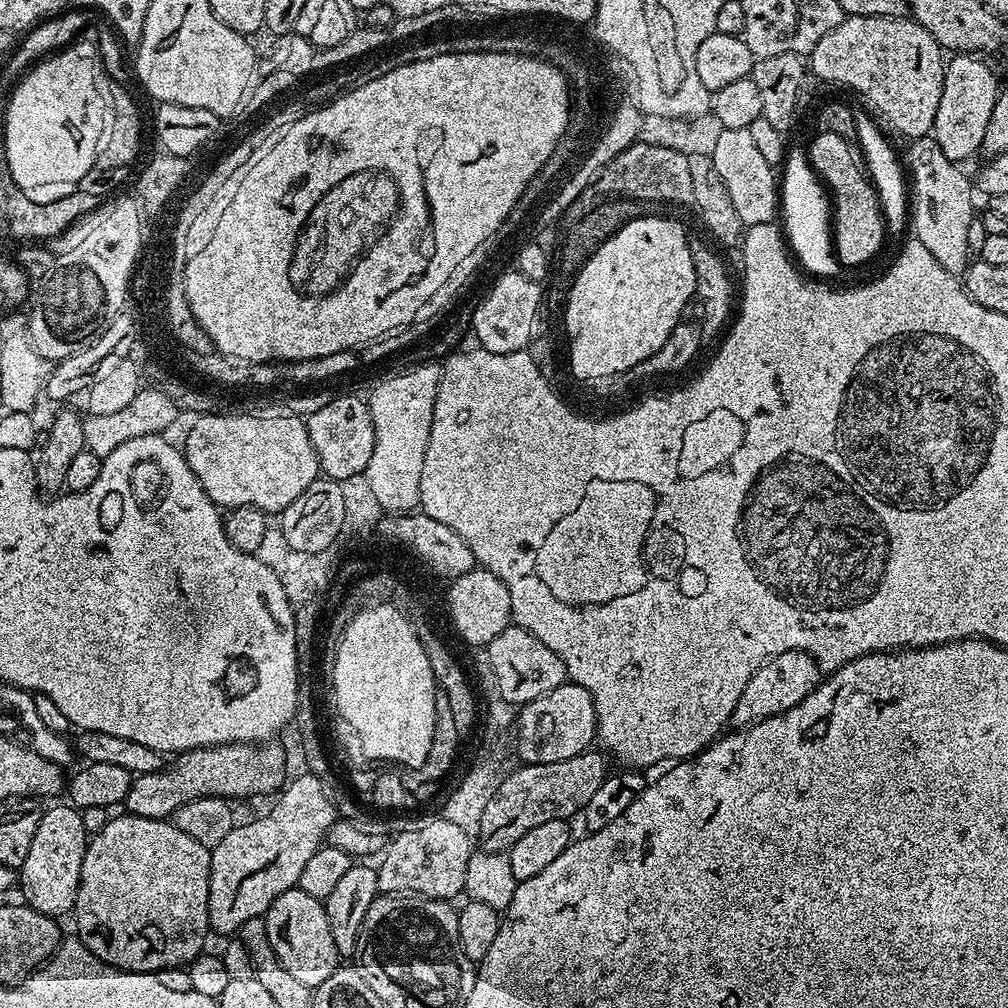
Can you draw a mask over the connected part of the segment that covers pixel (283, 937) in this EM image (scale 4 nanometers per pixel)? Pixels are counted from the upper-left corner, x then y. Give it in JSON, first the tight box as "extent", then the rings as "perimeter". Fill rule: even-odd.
{"extent":[263,886,342,990],"perimeter":[[[298,886],[286,890],[268,907],[263,915],[266,922],[266,934],[278,962],[290,970],[293,978],[298,978],[307,988],[315,990],[330,974],[334,974],[342,957],[334,946],[334,937],[330,934],[330,922],[326,918],[323,903]]]}

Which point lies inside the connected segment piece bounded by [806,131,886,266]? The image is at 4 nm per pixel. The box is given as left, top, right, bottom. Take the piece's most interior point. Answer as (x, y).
(857, 220)

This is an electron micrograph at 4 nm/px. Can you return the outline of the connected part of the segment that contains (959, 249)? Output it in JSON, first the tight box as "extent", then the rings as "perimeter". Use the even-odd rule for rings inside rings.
{"extent":[904,135,976,276],"perimeter":[[[931,135],[921,136],[920,138],[911,141],[908,145],[908,152],[906,158],[904,157],[904,166],[905,169],[909,172],[910,175],[910,192],[912,195],[912,215],[914,214],[914,236],[915,239],[918,239],[922,242],[923,246],[926,247],[926,250],[929,250],[930,254],[934,255],[936,261],[946,269],[949,273],[955,276],[963,275],[965,269],[970,263],[970,250],[967,245],[967,231],[970,230],[970,222],[976,218],[976,212],[974,212],[974,198],[972,196],[972,188],[974,192],[974,186],[972,186],[967,178],[967,176],[959,169],[961,168],[955,161],[952,161],[946,158],[945,154],[942,151],[942,148],[938,146],[935,139]]]}

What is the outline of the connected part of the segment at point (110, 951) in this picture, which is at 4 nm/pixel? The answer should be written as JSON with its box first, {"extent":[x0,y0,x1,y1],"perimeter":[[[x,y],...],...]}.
{"extent":[76,814,212,973],"perimeter":[[[131,814],[113,815],[88,841],[76,895],[78,939],[99,960],[124,972],[157,973],[166,967],[188,966],[205,951],[208,927],[208,890],[212,879],[212,853],[190,834],[182,834],[171,819],[155,820]]]}

